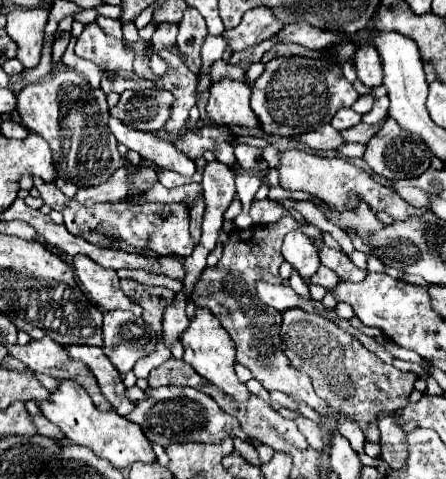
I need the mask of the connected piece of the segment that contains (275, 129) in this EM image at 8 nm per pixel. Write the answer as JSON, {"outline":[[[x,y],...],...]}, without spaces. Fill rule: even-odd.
{"outline":[[[278,57],[278,59],[272,59],[270,63],[266,63],[264,73],[252,85],[250,107],[256,113],[256,117],[260,121],[260,129],[264,133],[290,137],[290,135],[304,135],[306,131],[316,131],[318,127],[330,123],[338,109],[352,107],[352,103],[358,97],[360,95],[356,93],[352,83],[346,81],[346,77],[342,75],[342,69],[336,63],[318,61],[312,57]]]}

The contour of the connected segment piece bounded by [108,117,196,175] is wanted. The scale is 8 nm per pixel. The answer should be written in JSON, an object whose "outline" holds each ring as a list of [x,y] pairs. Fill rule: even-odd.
{"outline":[[[114,117],[108,119],[108,127],[110,127],[110,131],[118,143],[136,151],[140,157],[152,159],[158,167],[176,171],[180,175],[194,175],[194,171],[196,171],[194,161],[188,159],[186,155],[182,155],[180,151],[176,151],[176,147],[172,143],[162,141],[160,137],[156,137],[152,133],[130,129]]]}

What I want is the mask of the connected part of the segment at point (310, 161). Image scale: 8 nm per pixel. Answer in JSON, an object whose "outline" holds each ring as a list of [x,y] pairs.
{"outline":[[[286,149],[280,155],[278,161],[278,173],[280,173],[280,187],[282,189],[290,189],[290,191],[306,191],[310,195],[316,195],[320,199],[324,199],[326,203],[330,203],[336,209],[346,209],[352,207],[350,197],[362,197],[372,211],[386,211],[388,215],[392,215],[394,219],[402,221],[410,215],[424,215],[428,209],[416,209],[412,205],[408,205],[394,189],[380,185],[374,177],[370,177],[362,167],[350,163],[348,159],[342,157],[318,157],[312,153],[306,153],[302,149]]]}

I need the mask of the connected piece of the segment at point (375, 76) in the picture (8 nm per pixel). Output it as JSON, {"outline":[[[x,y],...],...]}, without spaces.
{"outline":[[[356,43],[358,51],[354,53],[354,67],[358,73],[358,79],[366,87],[376,87],[382,83],[382,65],[376,49],[368,43]]]}

